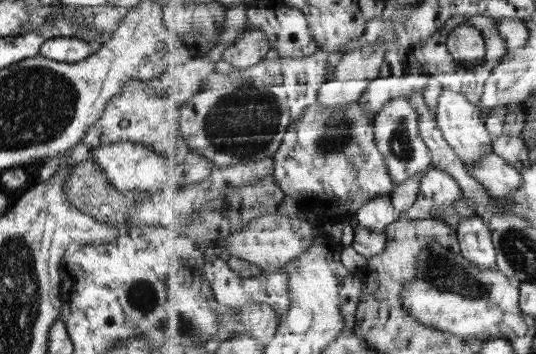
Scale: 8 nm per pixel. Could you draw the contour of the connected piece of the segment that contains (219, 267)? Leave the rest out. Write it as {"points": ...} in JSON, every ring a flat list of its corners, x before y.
{"points":[[220,257,206,262,206,273,208,273,208,281,212,281,212,289,214,289,217,302,222,305,227,305,235,313,238,313,238,308,244,307,246,303,257,302,259,304,268,304,276,314,284,317,284,314,290,310,290,284,288,272,281,268,280,271,264,271,257,276,240,277,237,268,230,265,230,261]]}

